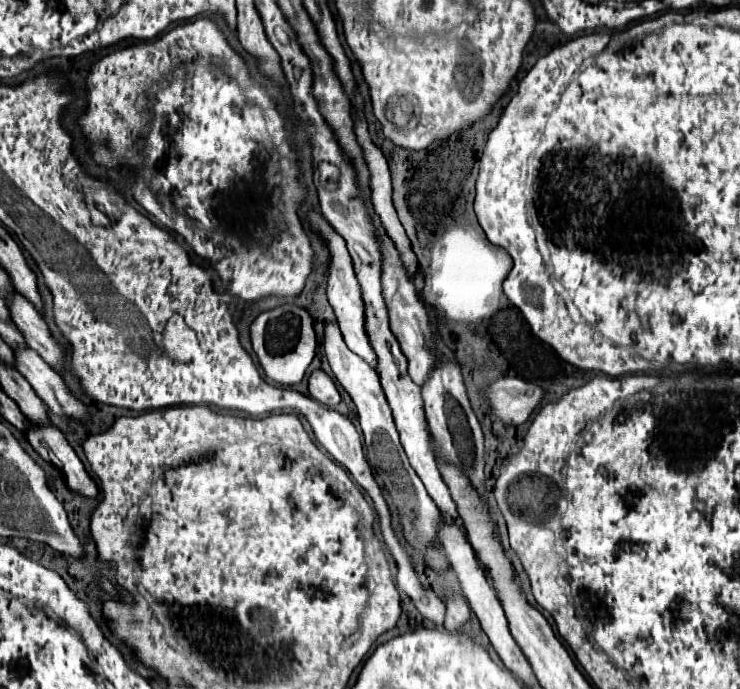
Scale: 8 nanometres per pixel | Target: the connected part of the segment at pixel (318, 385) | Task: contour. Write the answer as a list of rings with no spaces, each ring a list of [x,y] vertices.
[[[319,369],[313,371],[309,377],[309,393],[313,399],[317,399],[319,403],[327,407],[335,407],[341,401],[333,379],[325,371],[319,371]]]

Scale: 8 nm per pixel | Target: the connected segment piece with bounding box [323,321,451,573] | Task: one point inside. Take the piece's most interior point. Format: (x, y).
(420, 518)

